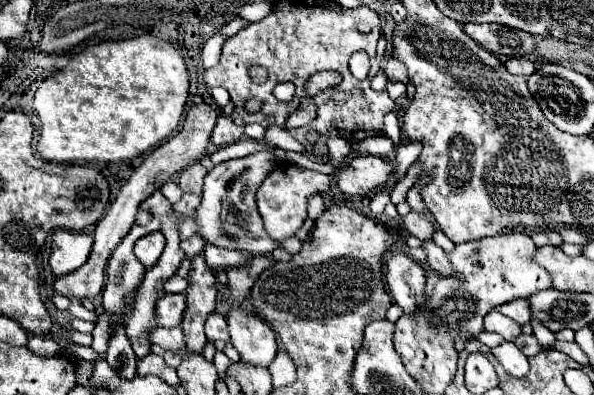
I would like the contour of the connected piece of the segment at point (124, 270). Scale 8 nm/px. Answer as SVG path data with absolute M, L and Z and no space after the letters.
M152 218L150 224L146 224L146 226L134 224L130 228L130 232L122 238L122 242L116 246L116 250L112 252L112 256L108 260L108 266L106 266L106 284L104 284L104 290L102 290L104 314L108 314L116 320L122 320L128 314L128 310L132 306L132 300L136 296L136 290L140 288L140 284L144 280L144 272L146 272L144 264L140 264L140 260L134 256L134 244L136 244L138 238L142 238L146 234L152 234L152 232L158 232L158 230L162 230L162 222L158 218Z

